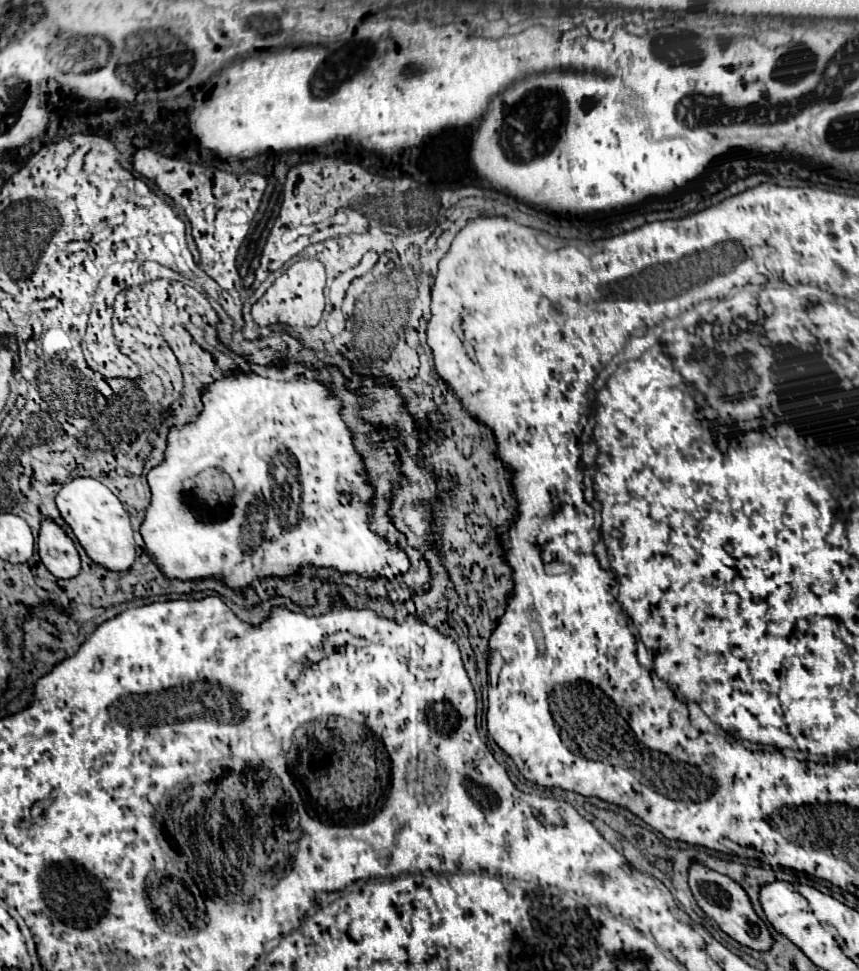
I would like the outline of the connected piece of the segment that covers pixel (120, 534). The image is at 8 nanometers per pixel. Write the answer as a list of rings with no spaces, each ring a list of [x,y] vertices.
[[[73,478],[59,490],[57,506],[91,560],[109,570],[129,570],[135,562],[133,530],[123,504],[107,486],[93,478]]]

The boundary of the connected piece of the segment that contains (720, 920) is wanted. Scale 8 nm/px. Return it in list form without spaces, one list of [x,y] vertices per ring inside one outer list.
[[[691,862],[689,866],[689,888],[695,896],[695,902],[697,906],[711,918],[717,922],[717,926],[729,934],[733,940],[737,940],[739,944],[743,946],[749,946],[753,950],[769,950],[771,944],[773,944],[773,938],[769,936],[769,930],[767,926],[763,924],[763,920],[759,920],[759,916],[755,914],[745,890],[733,882],[729,876],[725,874],[719,874],[711,868],[707,868],[705,864],[701,862]]]

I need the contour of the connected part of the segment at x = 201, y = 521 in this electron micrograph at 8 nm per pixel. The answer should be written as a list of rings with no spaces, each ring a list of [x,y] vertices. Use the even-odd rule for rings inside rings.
[[[237,374],[213,382],[203,392],[203,412],[185,428],[171,428],[165,460],[147,476],[153,498],[147,508],[141,536],[161,572],[169,578],[195,580],[219,576],[227,586],[243,590],[259,576],[291,576],[301,564],[333,566],[345,574],[367,578],[395,576],[409,570],[407,556],[399,548],[383,542],[367,526],[369,484],[361,476],[361,458],[353,448],[353,436],[339,416],[339,400],[329,396],[325,384],[313,382],[271,382],[257,374]],[[205,468],[221,468],[233,482],[235,496],[229,512],[205,514],[185,504],[183,482]],[[339,482],[357,484],[351,494],[341,490]]]

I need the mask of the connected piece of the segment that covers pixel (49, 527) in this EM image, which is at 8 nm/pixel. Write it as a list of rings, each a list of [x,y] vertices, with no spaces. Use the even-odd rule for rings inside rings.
[[[43,518],[39,522],[39,540],[37,546],[41,562],[58,579],[69,579],[79,574],[81,560],[73,538],[53,522]]]

